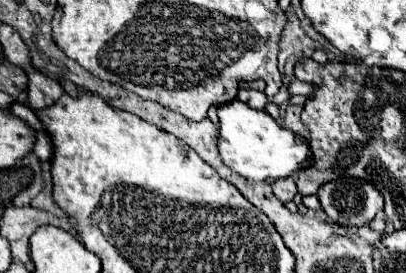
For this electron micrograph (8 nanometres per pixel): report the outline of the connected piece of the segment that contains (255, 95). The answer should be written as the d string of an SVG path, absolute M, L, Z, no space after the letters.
M240 89L238 95L236 95L236 99L248 103L248 105L254 107L254 109L264 109L264 105L266 105L266 101L268 101L266 95L260 93L260 91L256 91L256 89Z

